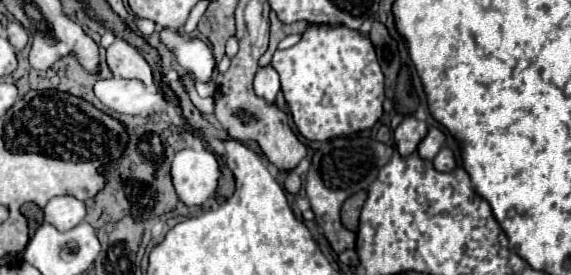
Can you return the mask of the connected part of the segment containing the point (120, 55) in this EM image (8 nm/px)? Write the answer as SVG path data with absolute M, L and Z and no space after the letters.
M117 39L107 49L107 67L115 77L125 79L139 79L143 85L153 87L153 73L149 63L143 59L143 55L131 47L127 41Z

